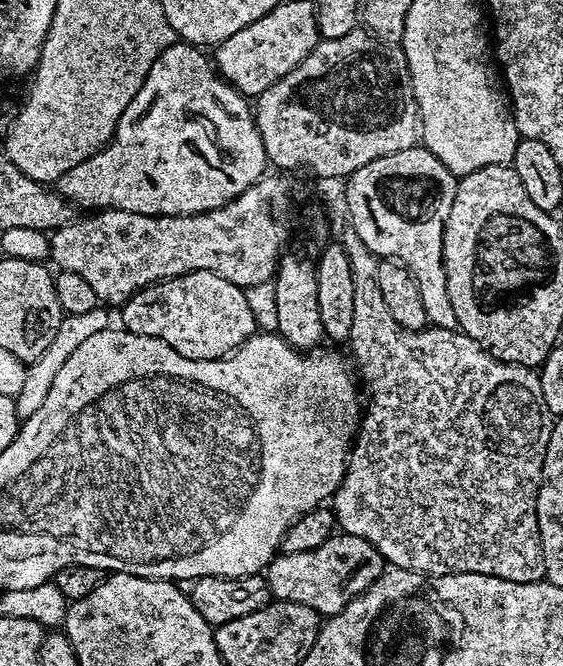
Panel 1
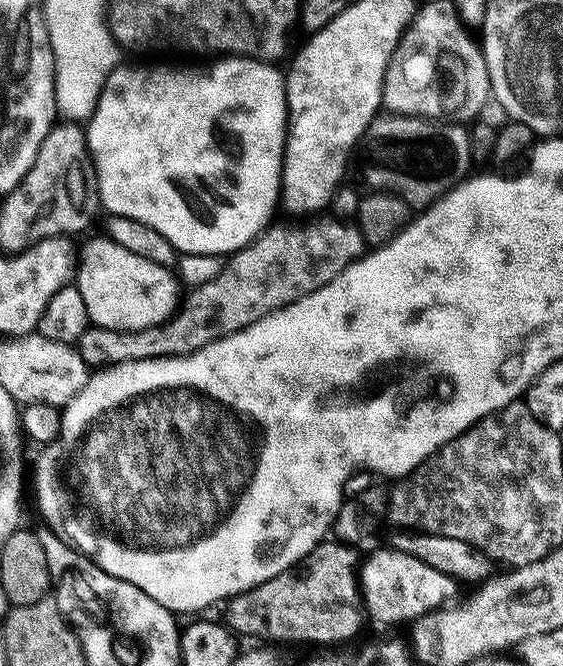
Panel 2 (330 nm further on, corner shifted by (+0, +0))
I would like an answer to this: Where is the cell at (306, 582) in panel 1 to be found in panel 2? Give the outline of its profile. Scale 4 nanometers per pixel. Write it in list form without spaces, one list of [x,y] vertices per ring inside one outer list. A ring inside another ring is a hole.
[[[391,546],[378,549],[363,564],[364,561],[358,568],[358,592],[362,597],[362,608],[380,626],[407,625],[419,621],[441,607],[447,601],[444,599],[454,595],[458,588],[457,581],[434,570],[434,566],[426,566],[426,562],[418,562],[418,558]]]

